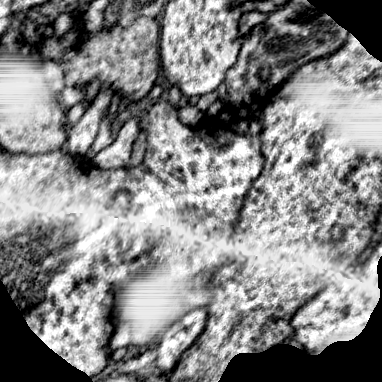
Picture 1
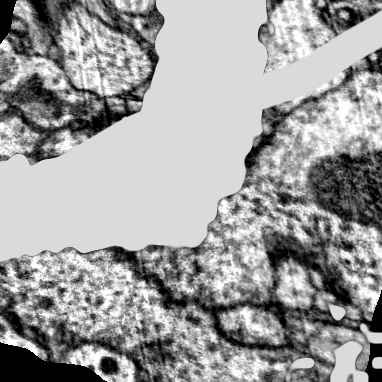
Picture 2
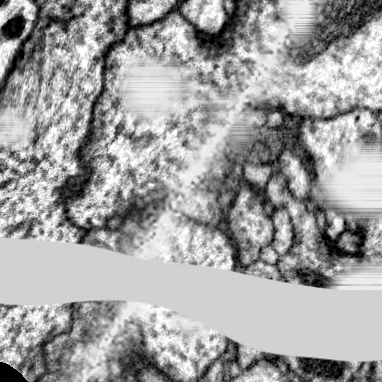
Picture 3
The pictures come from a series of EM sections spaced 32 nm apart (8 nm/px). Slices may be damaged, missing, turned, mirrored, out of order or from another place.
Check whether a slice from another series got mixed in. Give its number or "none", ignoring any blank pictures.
none

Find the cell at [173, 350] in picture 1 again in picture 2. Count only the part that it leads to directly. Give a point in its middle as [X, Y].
[246, 326]

